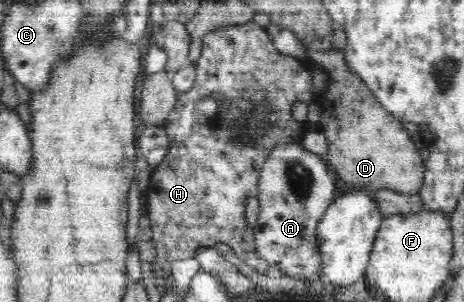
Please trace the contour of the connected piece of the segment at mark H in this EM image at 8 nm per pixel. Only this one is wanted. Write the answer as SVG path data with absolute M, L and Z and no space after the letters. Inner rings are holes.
M252 21L243 25L234 25L213 30L204 36L203 43L201 44L201 55L195 66L195 71L197 73L195 86L185 94L178 95L177 104L163 124L169 139L169 150L165 160L162 161L162 164L152 172L149 185L144 192L144 195L146 196L145 204L147 205L147 216L149 217L153 234L153 245L156 249L156 256L151 263L151 270L154 272L154 276L159 276L161 271L166 273L165 271L169 264L176 262L177 260L192 258L196 249L202 247L214 247L219 242L227 244L229 248L231 248L230 250L232 250L242 262L250 265L251 268L256 270L256 272L259 272L260 274L272 272L269 264L264 259L260 258L256 252L253 239L253 228L250 227L247 232L247 200L251 196L254 196L254 194L257 194L257 184L261 175L262 167L264 166L264 162L266 162L270 157L270 154L274 151L274 148L283 145L298 145L303 140L302 132L305 124L294 120L291 113L293 107L297 105L297 102L310 103L313 101L314 90L312 87L312 76L308 63L309 61L307 60L298 60L294 57L282 54L276 49L276 47L274 47L266 28L260 27ZM215 93L220 93L220 95L222 95L222 99L224 99L224 111L218 118L211 121L213 125L199 125L197 117L197 102L210 99Z

